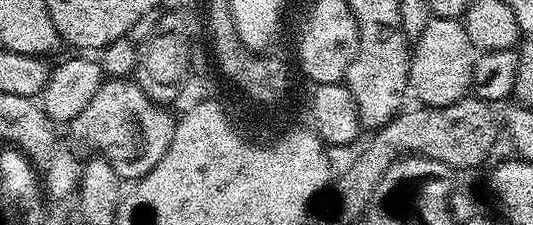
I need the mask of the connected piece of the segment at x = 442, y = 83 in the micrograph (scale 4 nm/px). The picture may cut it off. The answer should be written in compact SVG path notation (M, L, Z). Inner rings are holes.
M431 17L428 28L420 32L412 46L409 93L413 97L415 94L417 101L424 106L456 104L471 93L475 57L476 51L472 40L468 40L465 21Z

